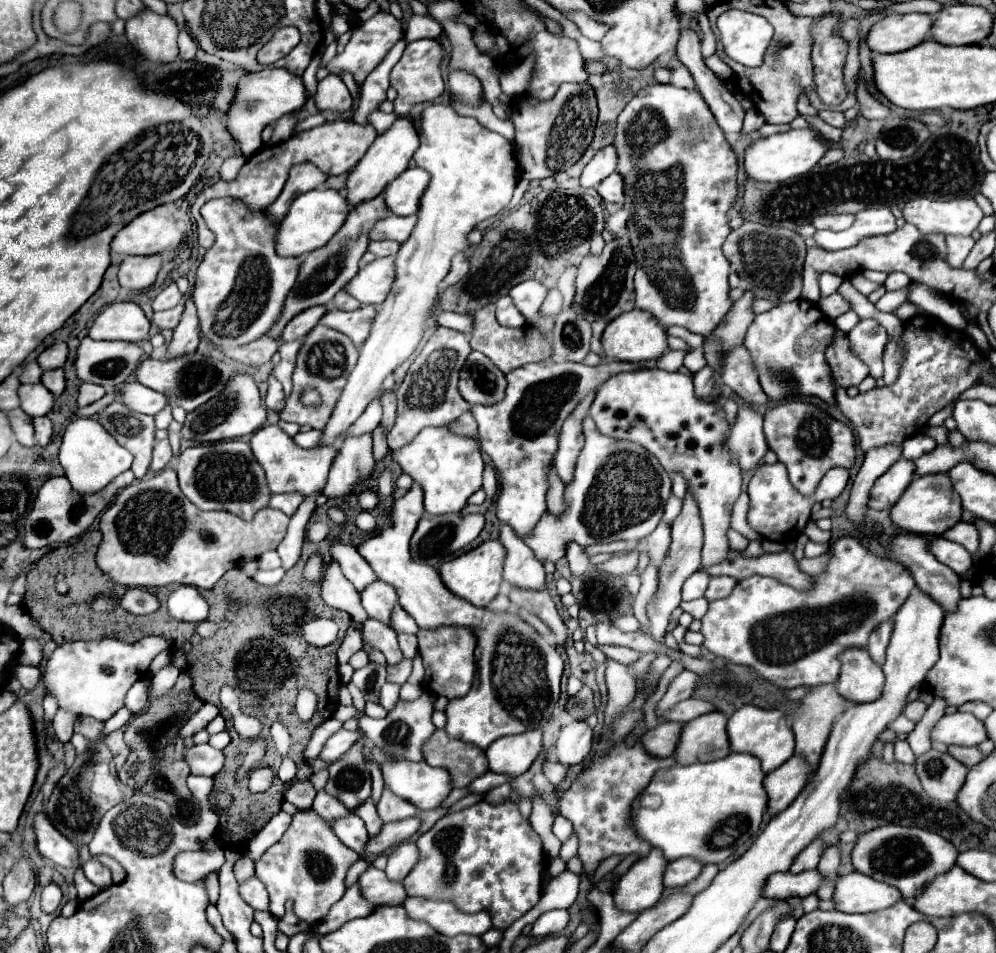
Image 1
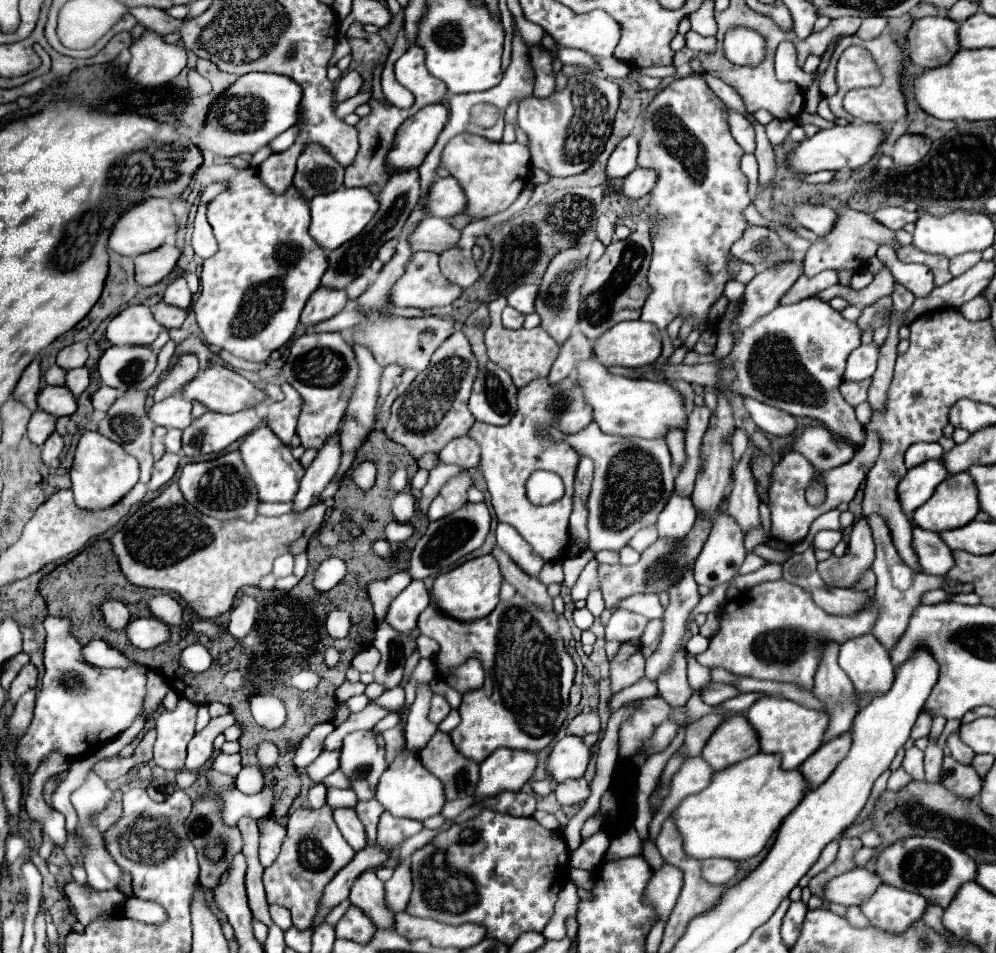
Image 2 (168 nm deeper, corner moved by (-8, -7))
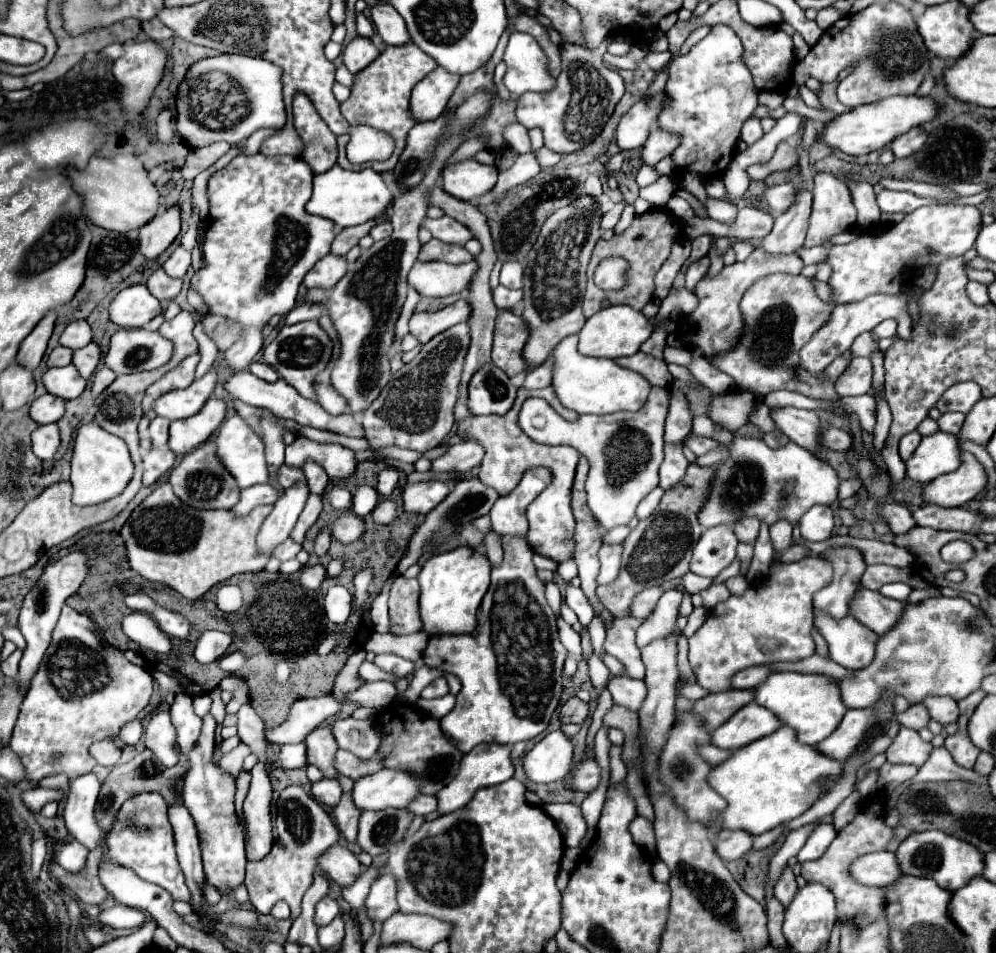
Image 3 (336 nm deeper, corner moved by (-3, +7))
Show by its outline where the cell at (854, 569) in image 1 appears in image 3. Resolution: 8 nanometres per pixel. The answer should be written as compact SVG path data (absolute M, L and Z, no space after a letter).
M805 557L787 565L771 565L767 577L755 579L749 583L743 595L731 595L727 601L717 603L705 623L697 629L697 633L689 639L689 663L697 677L697 683L711 693L729 689L729 679L739 669L747 669L753 665L775 663L775 661L801 661L815 653L815 644L811 635L812 600L811 593L827 586L833 575L831 563L819 557Z

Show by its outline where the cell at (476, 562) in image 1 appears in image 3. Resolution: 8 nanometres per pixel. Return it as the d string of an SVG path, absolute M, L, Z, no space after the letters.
M461 545L453 551L433 555L425 561L419 573L421 585L421 621L423 631L429 635L435 633L471 633L477 625L475 613L481 605L483 595L489 589L491 581L491 563L485 553Z

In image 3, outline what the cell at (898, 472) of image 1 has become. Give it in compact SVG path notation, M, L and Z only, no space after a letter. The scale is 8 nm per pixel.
M935 433L923 437L911 459L905 461L907 477L915 483L929 483L939 475L951 473L959 467L959 441L951 433Z

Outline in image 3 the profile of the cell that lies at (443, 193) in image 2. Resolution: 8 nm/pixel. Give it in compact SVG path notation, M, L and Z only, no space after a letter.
M473 159L451 163L441 173L441 187L445 193L461 201L471 201L485 195L497 183L497 169L481 165Z

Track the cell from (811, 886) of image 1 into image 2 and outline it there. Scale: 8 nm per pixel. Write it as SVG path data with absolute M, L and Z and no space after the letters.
M856 867L826 883L824 895L830 903L840 903L850 907L850 905L864 903L864 899L872 897L872 891L876 891L876 887L880 885L882 885L882 879L876 873L864 867Z

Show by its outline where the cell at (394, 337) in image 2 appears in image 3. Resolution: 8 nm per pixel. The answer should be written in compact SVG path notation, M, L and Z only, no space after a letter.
M459 299L439 311L421 311L413 313L409 319L411 335L419 339L419 343L431 341L437 333L443 333L447 327L453 327L455 323L467 321L467 301Z

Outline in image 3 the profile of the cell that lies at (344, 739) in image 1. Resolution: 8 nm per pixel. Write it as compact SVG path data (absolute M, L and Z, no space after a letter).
M305 743L299 745L281 745L281 755L275 761L275 765L281 765L283 769L295 769L307 765L307 747Z

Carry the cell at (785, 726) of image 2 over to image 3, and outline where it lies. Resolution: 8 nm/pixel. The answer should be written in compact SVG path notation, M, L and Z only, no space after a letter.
M771 673L763 683L759 683L753 689L755 703L771 709L775 717L781 721L781 725L795 729L799 743L803 745L817 745L825 737L829 737L831 731L839 725L843 711L847 707L841 703L839 693L835 689L835 683L829 683L825 675L807 675L807 673Z

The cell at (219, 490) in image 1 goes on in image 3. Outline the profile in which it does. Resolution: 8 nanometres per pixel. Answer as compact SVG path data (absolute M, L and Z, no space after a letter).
M209 439L207 443L199 445L195 451L187 453L169 475L169 483L173 485L173 491L181 501L185 501L191 507L197 509L233 509L239 503L239 485L235 477L225 469L225 465L217 457L217 445L215 439Z

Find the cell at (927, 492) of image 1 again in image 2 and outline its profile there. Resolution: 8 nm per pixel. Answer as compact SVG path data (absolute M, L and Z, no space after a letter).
M964 471L964 473L948 475L948 479L944 483L940 483L940 487L936 489L936 495L932 495L932 499L928 499L928 503L924 503L924 507L920 507L920 511L914 511L912 521L914 521L914 525L918 525L922 529L930 529L930 531L938 533L938 531L948 531L948 529L958 529L958 527L970 523L978 511L980 511L980 503L978 503L978 495L976 495L976 483L972 483L972 475L968 475L968 471Z

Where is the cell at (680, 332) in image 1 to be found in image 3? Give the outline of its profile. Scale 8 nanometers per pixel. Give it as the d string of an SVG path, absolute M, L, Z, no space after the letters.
M702 235L697 237L691 242L691 255L689 259L683 264L683 267L681 268L681 271L683 274L686 273L687 269L689 268L689 265L693 261L697 261L697 259L700 259L708 254L710 243L712 242L712 236L711 235Z

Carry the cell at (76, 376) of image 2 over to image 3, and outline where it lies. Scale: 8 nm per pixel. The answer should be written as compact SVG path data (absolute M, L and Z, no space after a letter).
M89 343L87 347L77 349L73 353L73 365L77 367L77 371L83 379L89 379L99 363L99 357L101 357L101 349L95 343Z

